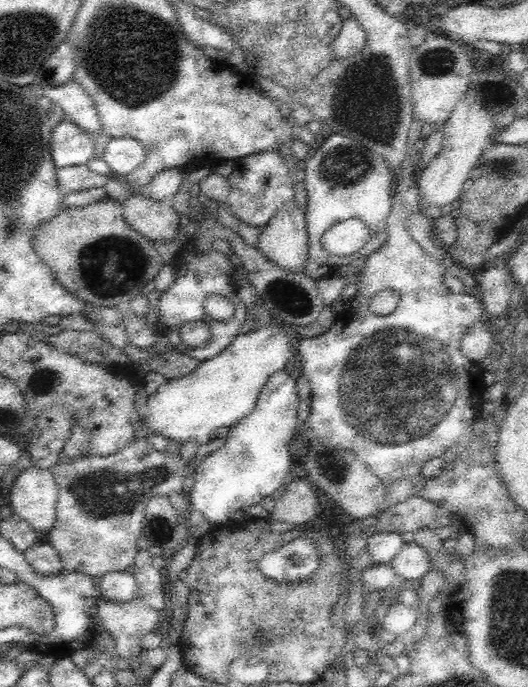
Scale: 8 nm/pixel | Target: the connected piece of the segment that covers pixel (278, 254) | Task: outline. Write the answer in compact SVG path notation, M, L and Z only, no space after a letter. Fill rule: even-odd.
M294 201L276 212L260 230L256 246L284 269L304 272L309 253L305 210Z

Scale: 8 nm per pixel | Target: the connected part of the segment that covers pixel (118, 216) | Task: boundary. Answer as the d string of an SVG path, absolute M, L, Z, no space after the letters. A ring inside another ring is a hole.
M107 197L84 207L62 206L56 215L41 222L33 232L33 247L42 262L51 268L59 284L84 303L113 307L129 302L148 282L159 276L166 263L154 247L156 242L148 240L126 222L122 200Z

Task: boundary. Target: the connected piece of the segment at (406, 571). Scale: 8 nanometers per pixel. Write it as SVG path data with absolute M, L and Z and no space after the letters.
M405 543L391 565L404 580L420 582L432 568L428 553L414 543Z

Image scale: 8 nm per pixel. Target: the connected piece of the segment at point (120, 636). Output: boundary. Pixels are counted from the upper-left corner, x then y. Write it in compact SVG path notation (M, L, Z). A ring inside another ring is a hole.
M102 595L95 604L98 620L114 639L112 648L116 656L138 656L143 650L140 645L142 636L157 628L159 617L154 609L141 598L132 598L130 602L114 604Z

